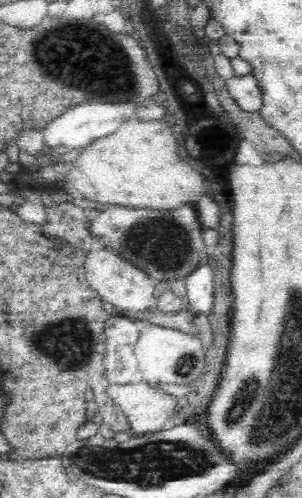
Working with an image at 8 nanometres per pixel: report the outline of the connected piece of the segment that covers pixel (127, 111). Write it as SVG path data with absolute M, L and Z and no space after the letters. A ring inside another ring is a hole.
M81 103L69 111L65 112L53 120L45 129L42 130L44 145L50 151L63 146L67 153L77 150L77 148L85 148L90 146L95 140L108 136L119 129L124 122L136 115L135 103Z

